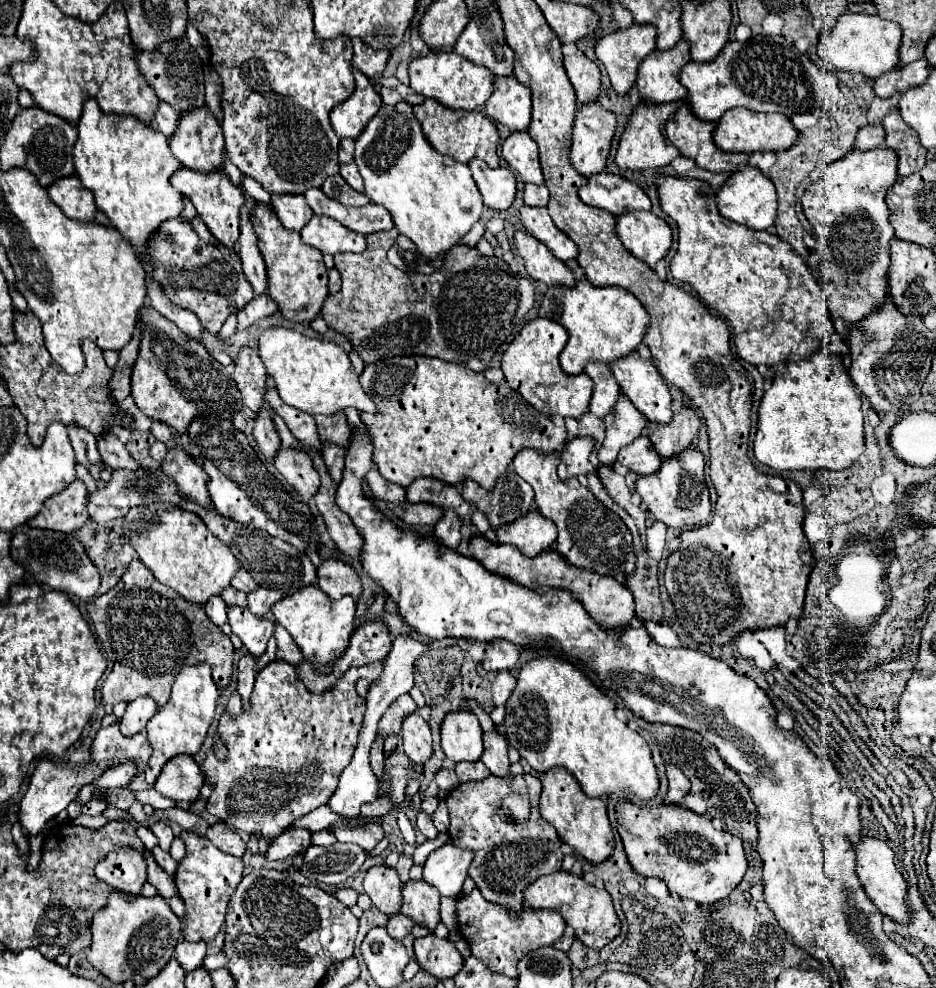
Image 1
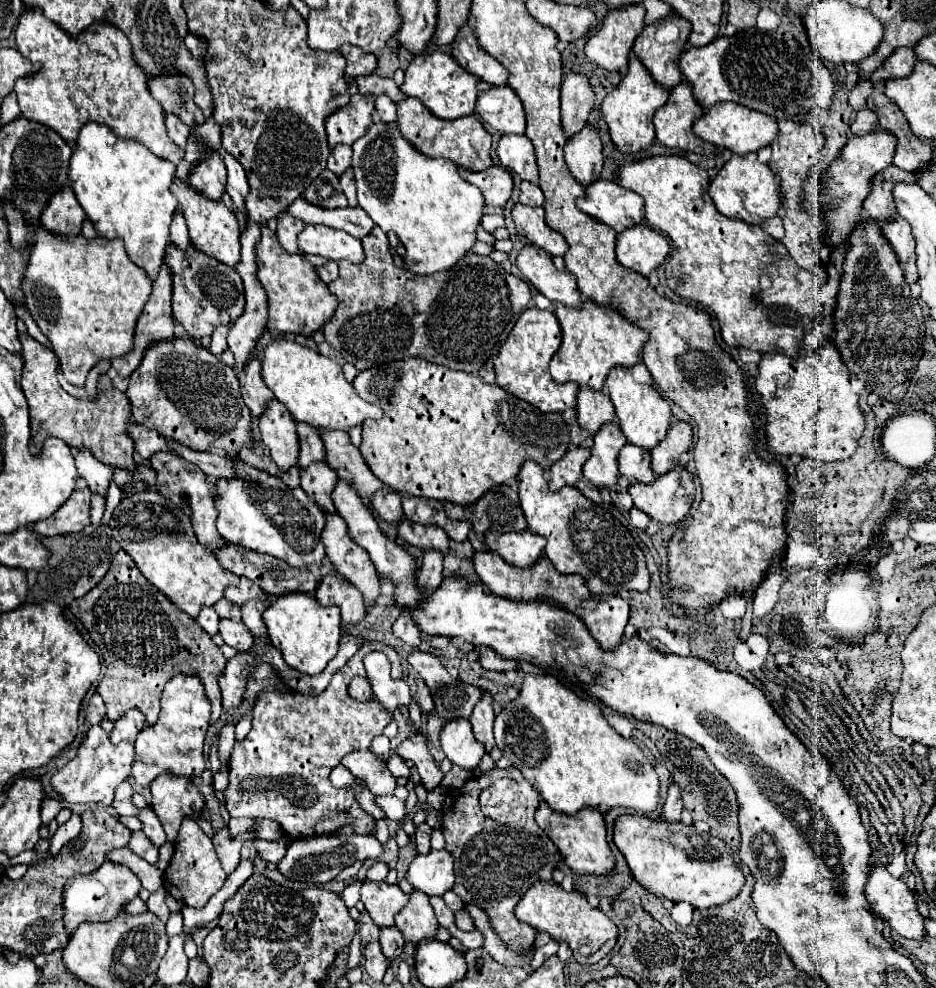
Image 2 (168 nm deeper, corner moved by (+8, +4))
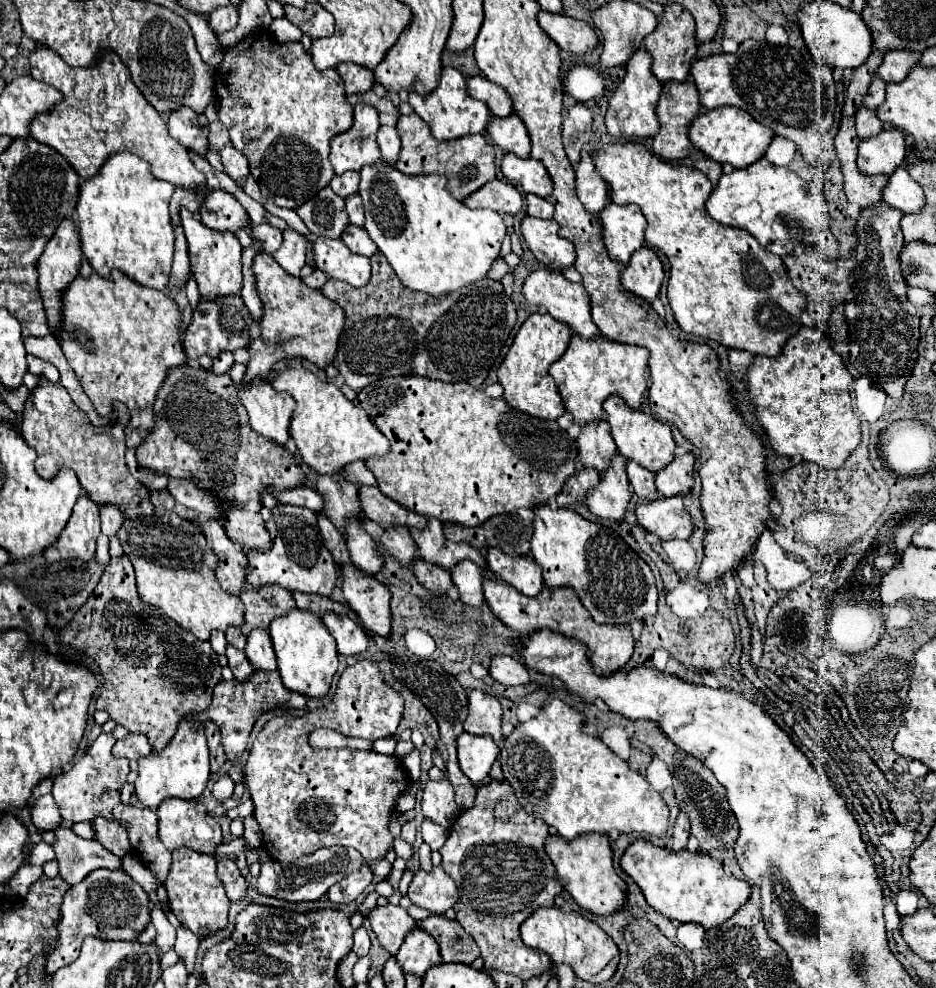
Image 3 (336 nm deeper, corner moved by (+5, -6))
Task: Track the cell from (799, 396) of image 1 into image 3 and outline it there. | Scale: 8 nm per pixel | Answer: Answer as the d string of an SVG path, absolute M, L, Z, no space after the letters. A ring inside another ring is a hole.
M803 326L801 332L787 342L787 348L777 358L755 356L755 362L747 370L749 392L755 404L755 416L763 424L773 450L779 456L801 456L803 460L815 462L823 468L841 468L849 454L861 442L861 420L855 416L851 406L851 384L853 376L843 366L841 356L833 350L831 342L823 338L817 328Z

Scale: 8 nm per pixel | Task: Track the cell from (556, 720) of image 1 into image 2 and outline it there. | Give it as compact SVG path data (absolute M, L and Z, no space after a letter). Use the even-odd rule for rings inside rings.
M528 674L522 682L520 696L504 706L494 724L496 746L512 762L514 768L540 792L542 800L556 812L576 814L582 808L596 808L608 812L612 808L630 808L636 814L652 814L660 802L660 782L654 766L632 742L622 738L612 726L608 726L598 704L584 700L562 686L552 674Z

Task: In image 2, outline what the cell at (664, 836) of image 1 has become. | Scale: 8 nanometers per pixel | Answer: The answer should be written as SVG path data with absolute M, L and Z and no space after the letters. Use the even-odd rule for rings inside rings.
M620 816L614 826L614 844L624 854L634 880L654 896L672 902L690 902L694 908L712 908L732 900L744 886L744 874L734 866L726 842L708 842L696 826L652 820L646 816Z

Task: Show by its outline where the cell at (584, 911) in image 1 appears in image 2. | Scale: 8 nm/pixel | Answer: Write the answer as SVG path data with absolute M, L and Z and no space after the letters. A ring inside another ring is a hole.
M554 882L534 884L534 888L530 888L518 902L516 918L530 924L538 932L546 932L556 942L566 942L578 964L596 964L614 948L618 940L618 928L606 914L592 906L586 896L578 894L576 890L564 892L562 886Z

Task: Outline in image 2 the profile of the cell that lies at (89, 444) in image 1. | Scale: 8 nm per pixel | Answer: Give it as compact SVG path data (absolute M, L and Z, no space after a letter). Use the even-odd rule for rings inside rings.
M88 450L76 452L76 468L78 468L78 474L88 482L88 488L92 490L92 494L100 494L106 498L108 486L112 482L112 468L98 462Z

